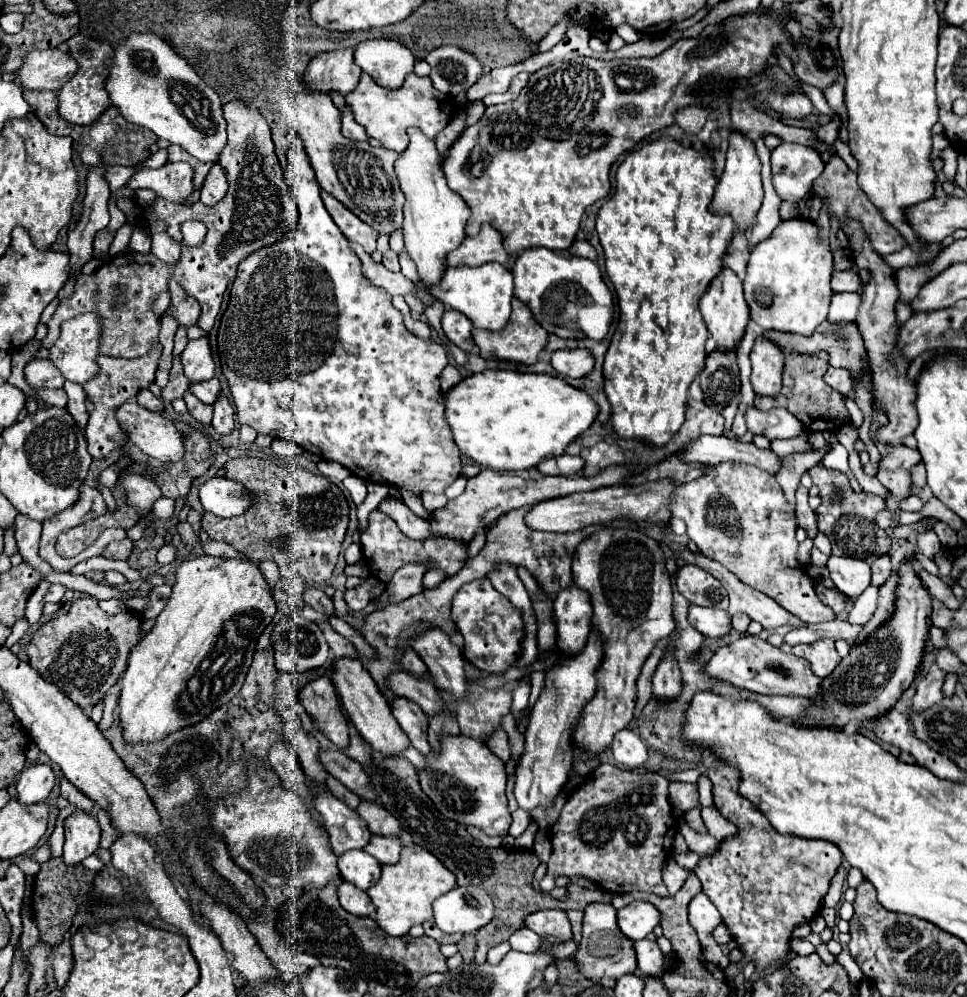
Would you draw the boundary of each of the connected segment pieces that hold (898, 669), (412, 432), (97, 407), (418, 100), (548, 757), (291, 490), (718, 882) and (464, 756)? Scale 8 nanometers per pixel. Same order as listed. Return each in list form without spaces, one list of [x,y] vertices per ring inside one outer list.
[[[910,563],[902,565],[900,581],[896,591],[896,611],[892,621],[872,635],[864,645],[852,647],[850,655],[840,661],[836,671],[824,679],[820,699],[828,709],[814,707],[810,715],[800,719],[804,725],[834,725],[844,727],[850,719],[858,719],[860,725],[866,725],[870,719],[886,713],[900,699],[902,691],[910,687],[916,677],[916,671],[922,661],[922,649],[928,635],[928,617],[930,617],[930,597],[922,585],[918,573]]]
[[[292,139],[290,149],[288,149],[288,171],[286,171],[286,181],[292,187],[298,203],[298,223],[292,233],[286,237],[278,239],[274,245],[262,247],[256,253],[248,255],[240,265],[238,265],[238,275],[234,279],[232,291],[230,291],[230,301],[228,307],[220,319],[220,329],[218,329],[218,353],[220,353],[220,363],[222,371],[228,379],[232,399],[236,405],[238,421],[242,425],[250,425],[258,433],[270,435],[270,437],[282,437],[286,441],[296,443],[302,451],[308,451],[312,455],[318,455],[328,461],[338,461],[342,463],[352,475],[364,479],[364,481],[374,481],[374,483],[386,483],[386,485],[396,485],[410,489],[418,495],[430,491],[430,493],[444,493],[448,485],[456,481],[460,475],[462,463],[460,463],[460,453],[454,445],[454,439],[450,439],[450,429],[444,421],[442,413],[442,403],[440,403],[440,383],[438,375],[440,371],[448,365],[446,351],[440,343],[434,339],[420,339],[412,335],[404,327],[404,315],[392,305],[390,293],[384,289],[378,289],[376,285],[370,285],[366,277],[362,277],[360,261],[358,255],[350,249],[350,241],[342,235],[338,225],[332,221],[328,211],[322,205],[320,199],[320,185],[314,177],[314,169],[308,161],[308,155],[302,147],[302,141]]]
[[[160,345],[146,357],[138,359],[116,359],[116,357],[98,357],[100,373],[84,383],[86,395],[92,397],[94,401],[94,411],[88,419],[86,425],[86,439],[88,439],[88,453],[94,459],[106,459],[114,449],[120,449],[128,443],[126,433],[120,429],[120,425],[114,419],[114,409],[118,409],[122,403],[126,403],[130,397],[134,397],[140,389],[148,389],[154,383],[154,373],[158,367],[158,357],[160,357]]]
[[[362,73],[358,87],[346,95],[346,103],[354,113],[356,123],[364,125],[372,139],[378,139],[384,147],[390,147],[396,153],[402,153],[408,145],[408,127],[418,127],[434,139],[452,119],[452,103],[448,103],[444,95],[434,89],[428,77],[420,77],[416,73],[410,73],[398,89],[382,89],[372,81],[372,77]]]
[[[590,633],[586,649],[578,657],[570,657],[570,661],[562,661],[556,669],[546,671],[546,685],[532,707],[530,725],[524,733],[524,753],[516,767],[516,785],[514,797],[520,809],[550,809],[554,805],[556,795],[562,791],[564,783],[570,777],[572,769],[572,747],[570,747],[570,731],[576,723],[574,719],[582,711],[582,705],[594,695],[596,679],[594,671],[598,669],[602,659],[602,641],[598,633]]]
[[[250,455],[230,459],[226,463],[226,477],[242,483],[254,495],[254,503],[250,505],[250,509],[246,509],[246,513],[242,513],[238,517],[230,517],[230,519],[218,519],[212,513],[204,513],[202,529],[208,533],[210,539],[224,541],[224,543],[232,545],[234,549],[244,553],[248,559],[256,559],[256,561],[270,559],[270,561],[278,563],[278,567],[284,567],[282,541],[284,541],[284,537],[292,535],[294,537],[294,543],[292,543],[294,557],[290,561],[294,563],[298,573],[304,577],[304,581],[306,583],[322,583],[332,577],[332,569],[336,565],[340,545],[346,537],[346,529],[348,529],[348,521],[350,521],[348,519],[350,505],[348,505],[344,493],[334,483],[330,483],[326,477],[322,477],[318,473],[310,473],[306,469],[300,469],[294,465],[276,465],[268,459],[258,459],[258,457],[250,457]]]
[[[714,761],[708,777],[714,783],[714,807],[738,827],[738,833],[724,839],[714,855],[700,859],[694,873],[702,881],[702,891],[720,911],[738,949],[744,953],[740,963],[726,967],[726,977],[734,979],[748,963],[754,963],[756,971],[766,975],[780,961],[790,959],[792,931],[798,925],[812,923],[820,915],[822,899],[842,863],[842,853],[830,841],[776,833],[770,821],[738,795],[738,771],[726,763]]]
[[[442,737],[442,753],[426,755],[426,769],[418,773],[422,791],[432,799],[436,809],[466,825],[480,827],[488,837],[506,837],[512,815],[506,799],[506,773],[502,761],[490,753],[486,743],[472,737]]]

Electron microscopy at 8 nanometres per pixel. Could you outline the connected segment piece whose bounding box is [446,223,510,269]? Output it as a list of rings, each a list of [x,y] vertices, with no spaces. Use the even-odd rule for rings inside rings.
[[[482,223],[482,229],[476,237],[464,239],[462,245],[446,255],[446,269],[450,267],[478,267],[490,261],[508,265],[508,253],[502,247],[502,235],[490,227],[488,223]]]

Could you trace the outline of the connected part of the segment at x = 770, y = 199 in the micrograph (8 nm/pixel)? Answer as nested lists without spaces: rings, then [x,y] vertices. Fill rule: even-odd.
[[[764,143],[756,145],[758,159],[762,161],[762,183],[764,183],[764,205],[758,211],[758,223],[754,225],[750,239],[748,239],[748,249],[752,249],[756,243],[766,241],[772,231],[782,223],[780,217],[780,203],[782,199],[778,197],[776,189],[772,187],[772,173],[770,173],[770,151],[766,149]]]

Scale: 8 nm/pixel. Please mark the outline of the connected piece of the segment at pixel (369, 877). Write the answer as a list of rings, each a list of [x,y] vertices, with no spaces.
[[[346,851],[338,857],[338,869],[344,881],[358,889],[370,889],[380,877],[380,863],[374,861],[366,851]]]

